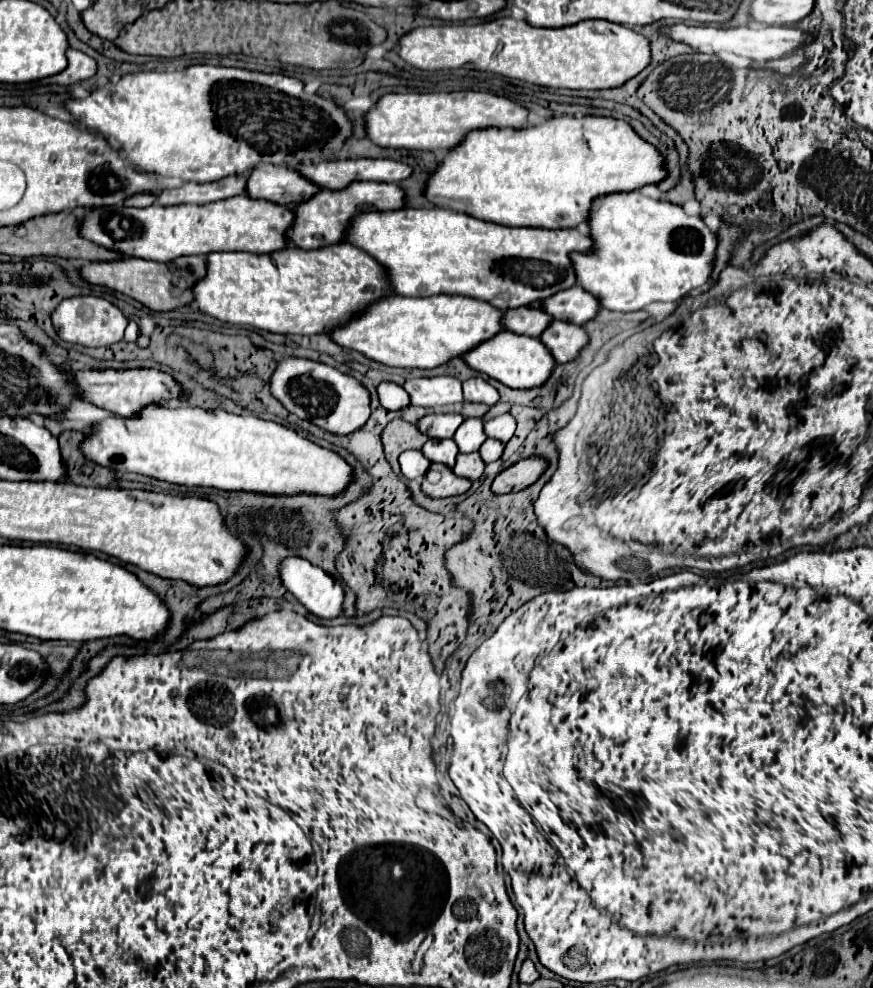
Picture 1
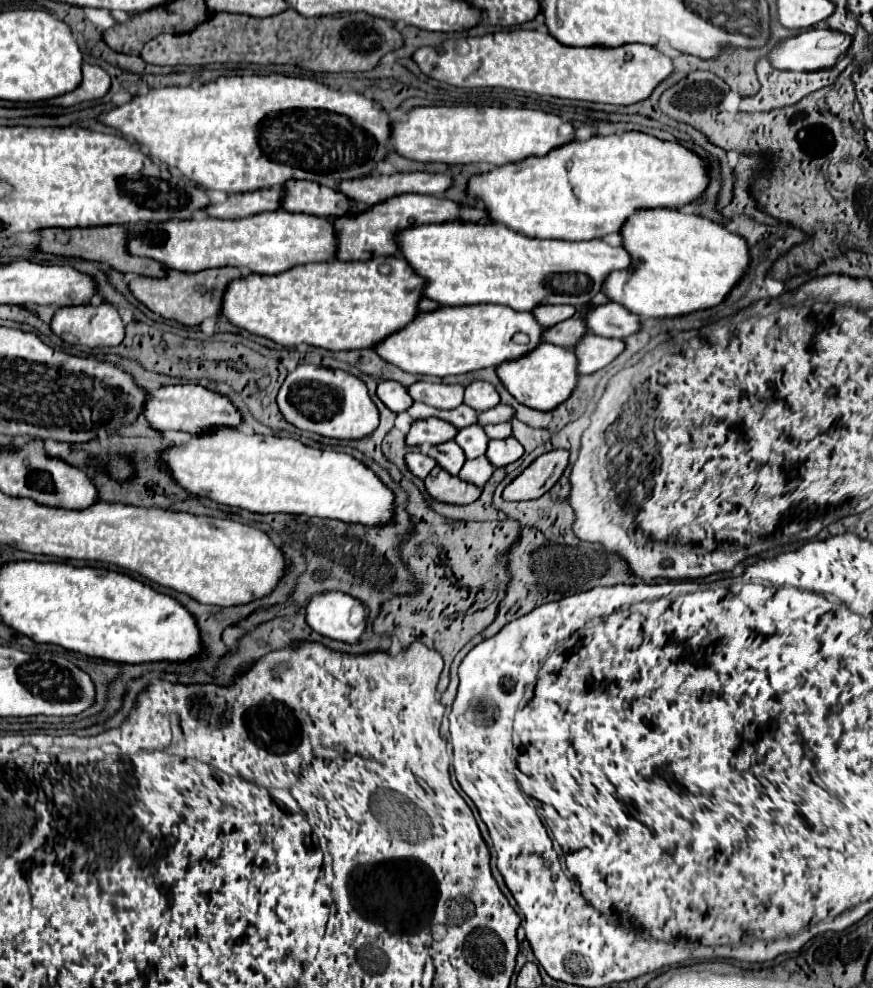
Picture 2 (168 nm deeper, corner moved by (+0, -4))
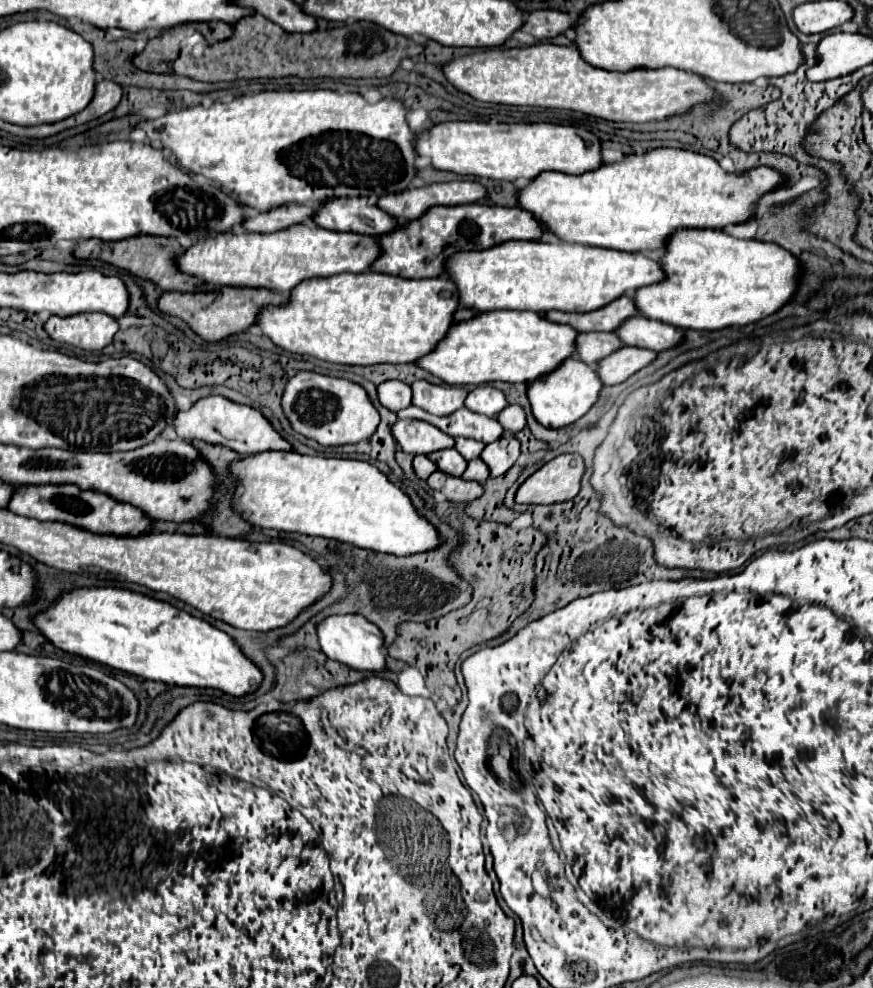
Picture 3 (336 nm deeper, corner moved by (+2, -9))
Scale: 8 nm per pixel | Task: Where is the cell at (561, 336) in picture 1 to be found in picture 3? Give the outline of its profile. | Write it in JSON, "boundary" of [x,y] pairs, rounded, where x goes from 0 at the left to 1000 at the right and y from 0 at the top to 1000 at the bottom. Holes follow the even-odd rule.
{"boundary":[[[717,350],[708,352],[703,360],[694,360],[685,366],[683,379],[690,385],[690,389],[710,389],[719,381],[724,381],[729,374],[738,372],[751,362],[751,356],[729,352],[729,350]]]}

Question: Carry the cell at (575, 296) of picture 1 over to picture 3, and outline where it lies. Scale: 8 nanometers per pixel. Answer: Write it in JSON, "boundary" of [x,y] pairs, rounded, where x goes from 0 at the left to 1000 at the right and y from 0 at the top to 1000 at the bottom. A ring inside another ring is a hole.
{"boundary":[[[729,320],[726,324],[717,324],[717,328],[708,332],[706,340],[712,340],[712,344],[717,344],[717,350],[731,350],[756,356],[774,350],[781,344],[781,334],[754,324]]]}

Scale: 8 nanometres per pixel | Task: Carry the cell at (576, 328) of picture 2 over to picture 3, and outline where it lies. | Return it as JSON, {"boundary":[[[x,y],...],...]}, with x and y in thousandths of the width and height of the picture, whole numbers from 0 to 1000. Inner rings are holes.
{"boundary":[[[664,336],[662,338],[662,358],[671,368],[680,368],[715,348],[701,336]]]}

